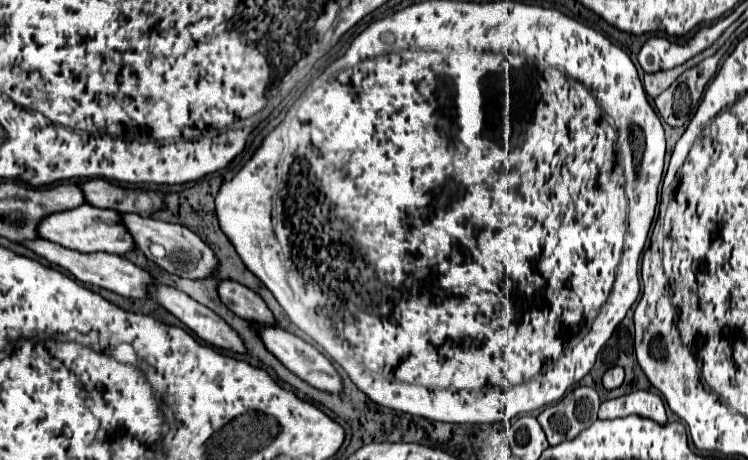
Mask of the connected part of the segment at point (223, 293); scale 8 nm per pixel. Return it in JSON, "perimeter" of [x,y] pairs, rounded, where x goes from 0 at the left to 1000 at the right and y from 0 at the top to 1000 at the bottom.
{"perimeter":[[[295,609],[290,617],[290,639],[293,639],[295,657],[309,678],[322,687],[325,696],[344,696],[352,704],[368,704],[368,691],[365,691],[362,674],[354,665],[354,657],[349,652],[349,643],[344,643],[330,622],[311,613],[311,609]]]}

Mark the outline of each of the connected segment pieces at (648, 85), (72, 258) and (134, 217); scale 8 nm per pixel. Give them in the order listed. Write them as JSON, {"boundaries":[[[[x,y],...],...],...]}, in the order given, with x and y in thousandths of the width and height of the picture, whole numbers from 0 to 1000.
{"boundaries":[[[[924,130],[913,143],[905,143],[900,152],[889,152],[889,157],[878,157],[878,161],[862,161],[860,170],[860,187],[862,187],[862,200],[870,209],[870,213],[878,213],[884,200],[889,200],[918,148],[924,148],[924,139],[929,139],[932,130]]],[[[49,517],[49,522],[31,522],[28,526],[36,543],[47,548],[49,557],[60,561],[66,574],[82,578],[90,591],[95,591],[106,613],[116,613],[140,630],[148,630],[162,643],[175,643],[175,648],[194,648],[194,622],[205,617],[205,600],[199,600],[194,587],[180,578],[164,557],[156,552],[143,552],[143,548],[124,548],[124,552],[111,552],[111,548],[95,548],[79,530],[68,530],[66,522]]],[[[159,465],[162,487],[175,504],[183,543],[191,548],[202,570],[221,583],[229,596],[237,596],[242,604],[274,604],[287,591],[290,561],[282,548],[282,539],[253,496],[242,487],[226,487],[207,474],[191,474],[186,465]]]]}

